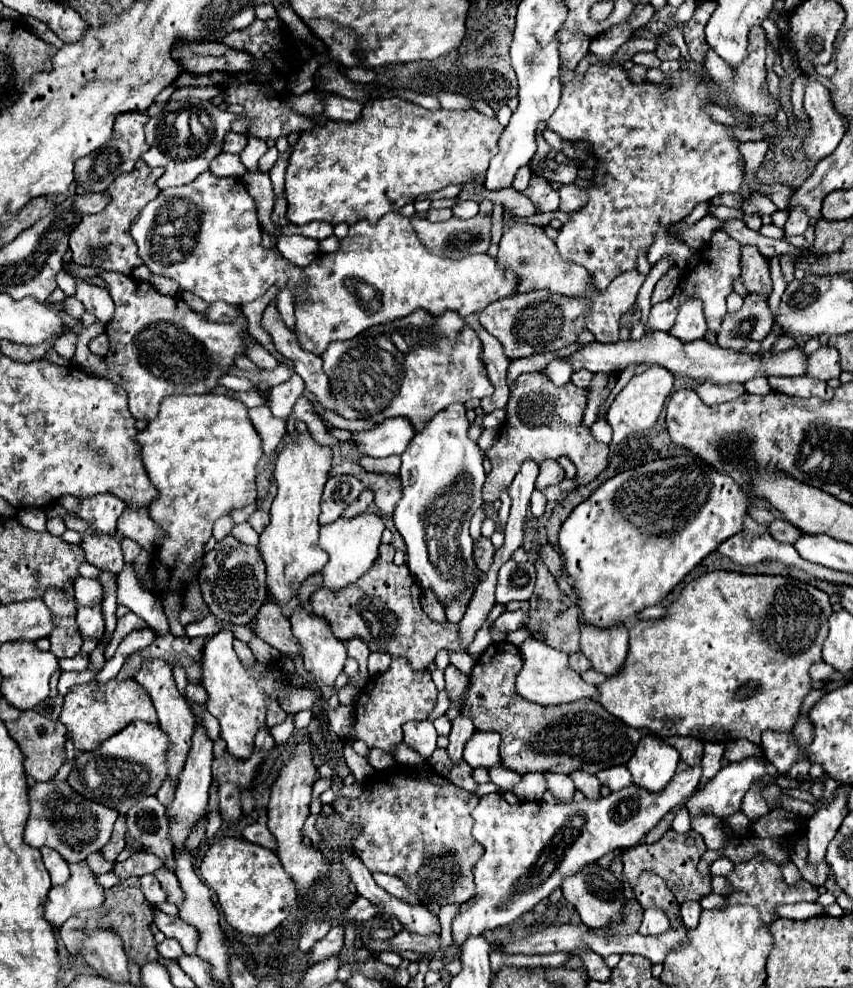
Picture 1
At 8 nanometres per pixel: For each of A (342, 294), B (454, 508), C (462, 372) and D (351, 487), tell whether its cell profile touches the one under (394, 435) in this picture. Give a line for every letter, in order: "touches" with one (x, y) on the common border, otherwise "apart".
A: apart
B: touches (408, 444)
C: touches (400, 416)
D: apart

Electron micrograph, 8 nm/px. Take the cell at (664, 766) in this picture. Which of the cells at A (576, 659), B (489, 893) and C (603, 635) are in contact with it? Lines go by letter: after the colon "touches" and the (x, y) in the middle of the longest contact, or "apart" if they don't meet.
A: apart
B: touches (654, 792)
C: apart

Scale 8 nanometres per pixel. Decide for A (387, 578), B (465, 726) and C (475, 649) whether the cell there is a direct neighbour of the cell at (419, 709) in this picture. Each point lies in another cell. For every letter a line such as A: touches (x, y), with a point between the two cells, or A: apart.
A: touches (409, 663)
B: apart
C: apart

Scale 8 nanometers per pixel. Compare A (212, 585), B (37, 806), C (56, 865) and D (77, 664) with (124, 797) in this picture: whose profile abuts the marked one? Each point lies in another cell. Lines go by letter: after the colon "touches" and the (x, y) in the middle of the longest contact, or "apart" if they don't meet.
A: apart
B: touches (90, 800)
C: apart
D: apart

